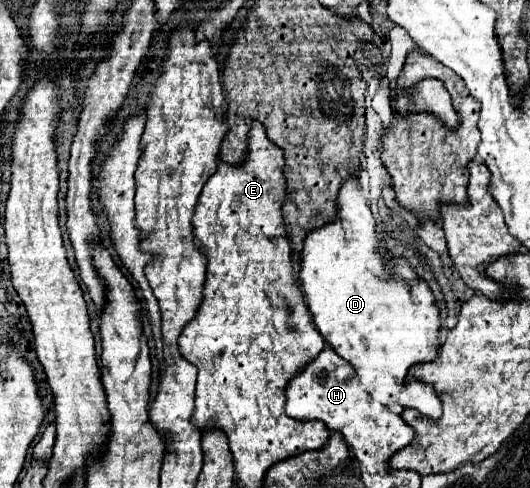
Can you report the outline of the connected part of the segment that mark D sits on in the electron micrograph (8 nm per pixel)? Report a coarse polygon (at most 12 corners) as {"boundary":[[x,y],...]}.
{"boundary":[[359,176],[305,236],[315,328],[385,406],[433,420],[439,310],[377,247]]}

